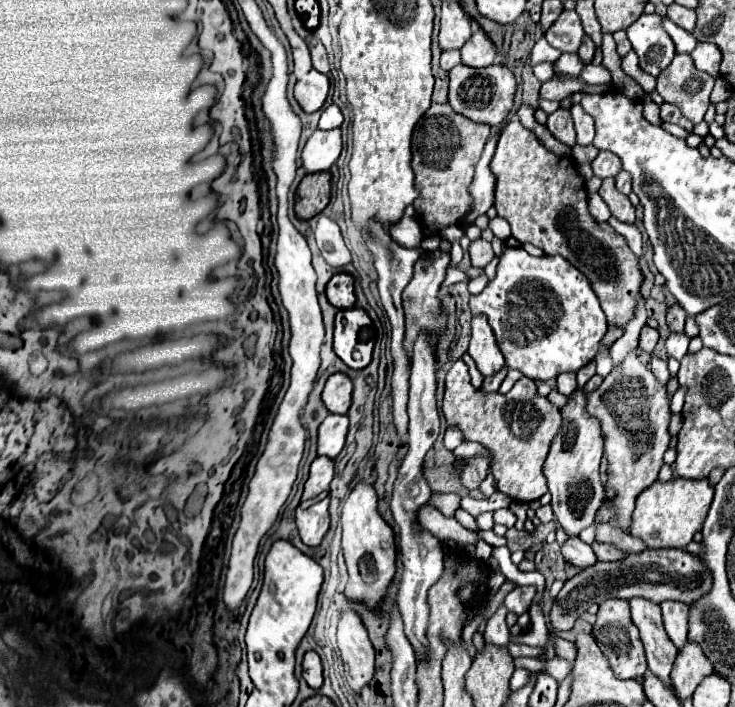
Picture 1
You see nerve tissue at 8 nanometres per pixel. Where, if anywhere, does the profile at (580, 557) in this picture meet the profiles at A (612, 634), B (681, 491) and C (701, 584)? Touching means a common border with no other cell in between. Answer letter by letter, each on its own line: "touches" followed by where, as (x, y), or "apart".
A: apart
B: apart
C: touches (587, 566)

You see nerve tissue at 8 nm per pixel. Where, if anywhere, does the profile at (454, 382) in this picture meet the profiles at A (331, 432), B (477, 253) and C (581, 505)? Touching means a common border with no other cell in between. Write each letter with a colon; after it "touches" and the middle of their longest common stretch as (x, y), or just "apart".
A: apart
B: apart
C: touches (549, 450)

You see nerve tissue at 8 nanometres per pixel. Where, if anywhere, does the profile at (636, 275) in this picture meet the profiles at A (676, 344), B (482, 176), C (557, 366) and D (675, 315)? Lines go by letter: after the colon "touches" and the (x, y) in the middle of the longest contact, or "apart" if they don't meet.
A: apart
B: touches (493, 171)
C: touches (587, 279)
D: apart

